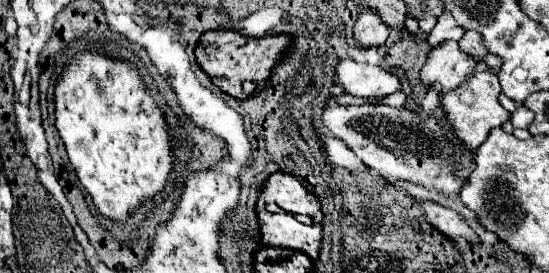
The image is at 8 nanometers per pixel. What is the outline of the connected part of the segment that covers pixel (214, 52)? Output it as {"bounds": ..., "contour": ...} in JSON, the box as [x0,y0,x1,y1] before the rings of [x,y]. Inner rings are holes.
{"bounds":[195,30,295,100],"contour":[[[213,30],[213,32],[207,32],[201,36],[201,42],[199,42],[195,54],[197,54],[197,62],[209,74],[209,78],[213,80],[213,84],[217,88],[231,94],[233,98],[247,100],[249,96],[241,90],[241,84],[245,80],[259,80],[259,82],[269,84],[275,66],[283,60],[283,56],[287,54],[287,48],[293,42],[295,42],[295,38],[291,34],[249,38],[237,30]]]}

